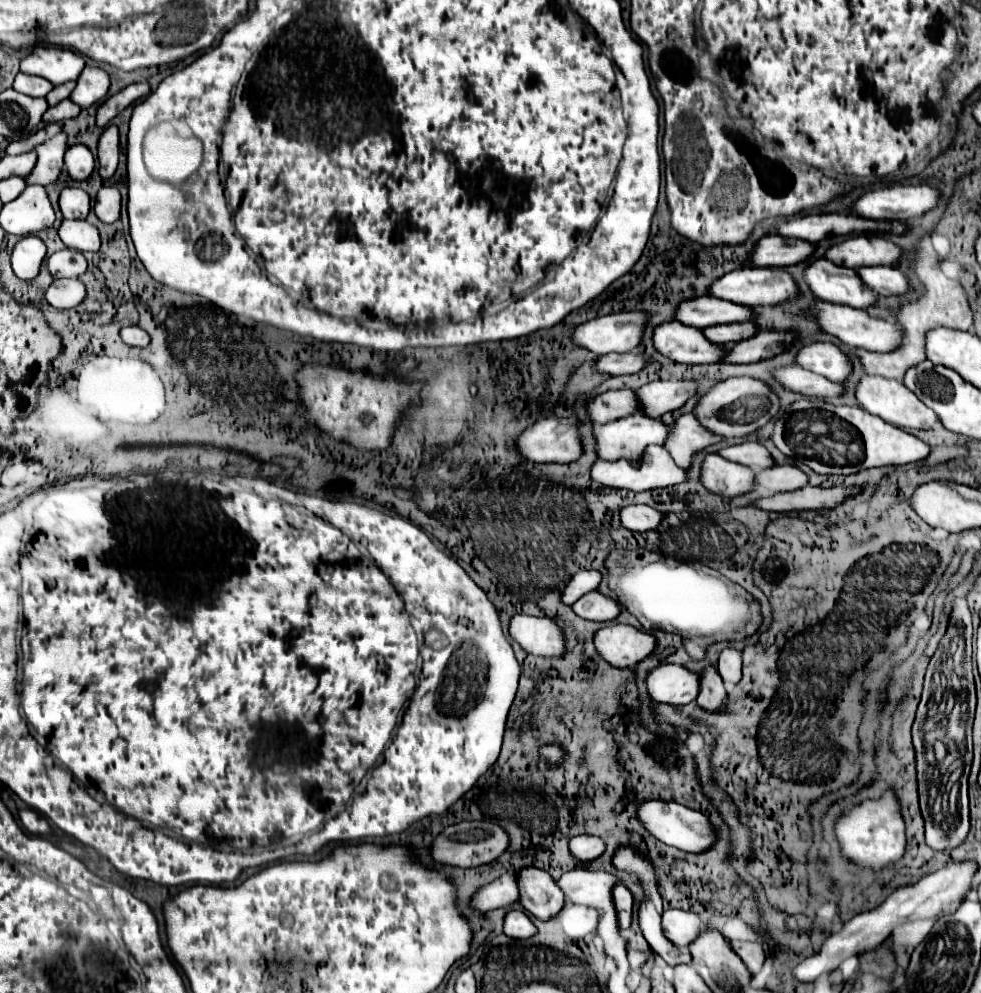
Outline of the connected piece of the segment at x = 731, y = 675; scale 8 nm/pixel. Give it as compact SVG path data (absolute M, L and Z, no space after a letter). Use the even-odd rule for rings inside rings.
M734 648L724 649L719 656L719 674L723 682L737 684L742 677L742 652Z

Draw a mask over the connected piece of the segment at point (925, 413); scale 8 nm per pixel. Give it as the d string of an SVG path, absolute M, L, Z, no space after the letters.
M863 376L857 386L857 402L861 408L865 408L869 414L883 418L885 422L891 422L899 428L915 428L915 430L933 430L939 422L937 414L927 408L903 382L887 380L881 376Z

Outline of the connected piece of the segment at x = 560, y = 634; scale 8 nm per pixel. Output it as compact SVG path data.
M515 614L509 622L511 638L529 654L539 658L561 658L565 654L565 632L555 620Z

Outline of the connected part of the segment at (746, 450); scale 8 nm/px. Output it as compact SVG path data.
M743 442L737 446L729 446L729 448L721 450L721 456L731 462L749 466L753 470L765 470L765 468L775 466L771 454L759 442Z

